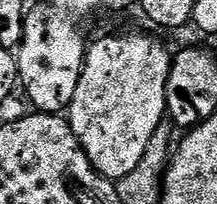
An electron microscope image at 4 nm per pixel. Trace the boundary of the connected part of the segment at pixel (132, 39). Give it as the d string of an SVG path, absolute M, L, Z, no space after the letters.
M111 34L96 42L94 39L88 45L81 80L71 101L69 121L81 148L101 176L118 180L129 176L129 172L133 172L133 168L141 164L141 156L145 156L145 148L149 148L153 132L157 132L157 128L165 122L165 88L169 84L172 57L172 51L167 51L157 39L150 38L147 34Z

